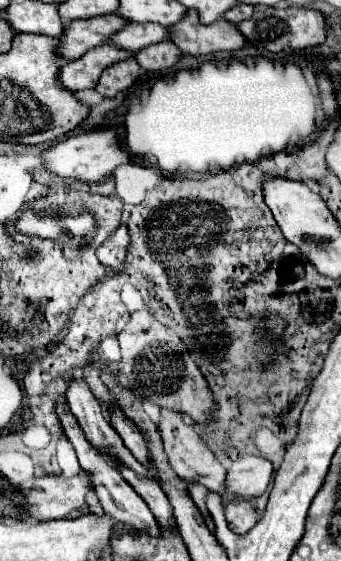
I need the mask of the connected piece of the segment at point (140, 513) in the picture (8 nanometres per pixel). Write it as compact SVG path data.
M63 397L57 401L57 415L59 415L61 425L63 425L63 429L65 429L65 435L69 437L69 441L73 443L73 447L75 447L75 451L77 451L77 459L79 459L81 467L93 475L91 481L93 481L95 493L97 493L97 497L99 497L101 507L105 509L105 513L111 515L111 517L113 517L115 521L119 521L119 523L137 527L137 531L147 531L147 535L161 535L161 527L159 527L157 519L151 515L151 509L147 507L147 503L143 503L143 497L141 497L137 491L133 491L133 487L119 475L119 469L115 467L115 463L111 463L105 455L101 455L99 451L95 451L95 449L87 443L83 431L81 431L79 425L77 425L77 419L71 415L71 411L69 411L69 407L67 407L67 401L65 401Z

